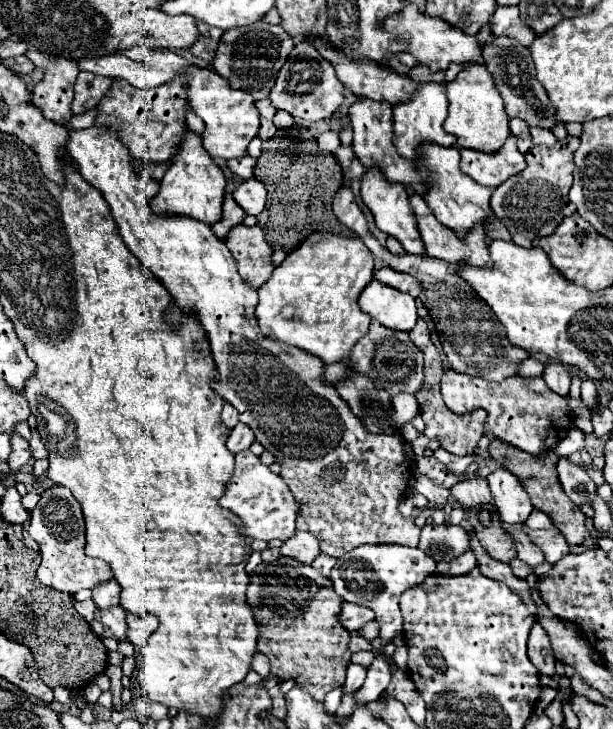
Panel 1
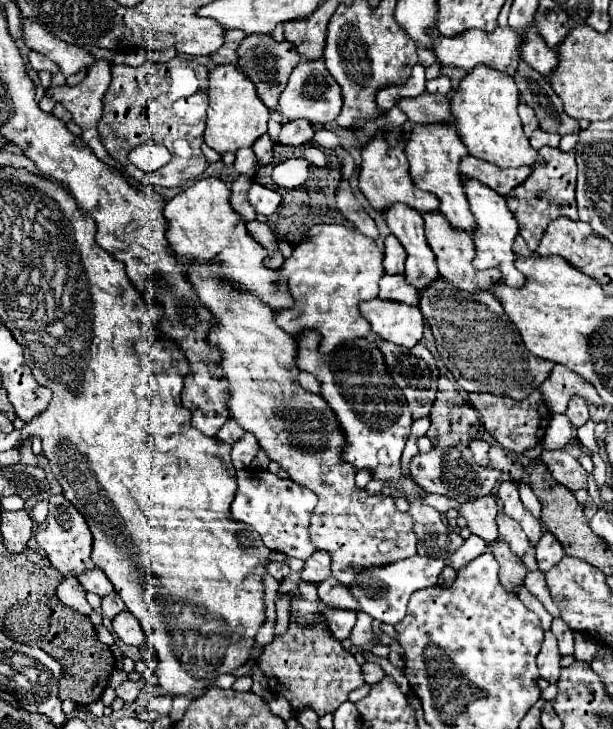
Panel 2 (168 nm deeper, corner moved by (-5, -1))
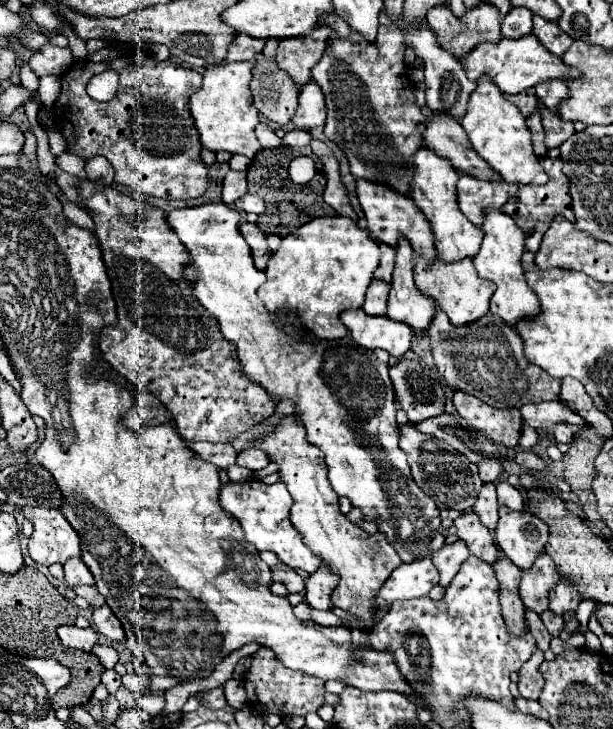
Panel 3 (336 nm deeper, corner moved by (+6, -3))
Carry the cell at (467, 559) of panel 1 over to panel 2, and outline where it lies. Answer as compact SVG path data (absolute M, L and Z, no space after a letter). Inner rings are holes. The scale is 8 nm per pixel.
M469 535L469 539L467 539L449 559L445 560L445 564L449 567L453 567L455 571L459 571L463 565L467 565L469 561L477 559L479 555L483 555L485 549L487 549L487 543L485 543L481 537Z

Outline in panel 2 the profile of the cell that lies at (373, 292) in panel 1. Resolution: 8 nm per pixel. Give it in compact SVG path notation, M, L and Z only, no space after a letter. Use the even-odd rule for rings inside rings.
M379 297L359 305L361 315L371 323L373 333L401 347L415 347L423 335L423 315L417 305L399 305Z

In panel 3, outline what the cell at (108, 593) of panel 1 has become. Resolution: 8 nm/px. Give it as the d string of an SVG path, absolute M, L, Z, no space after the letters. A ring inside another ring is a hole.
M82 557L68 559L68 561L64 563L64 577L66 577L66 585L68 585L65 596L70 600L76 597L76 594L72 591L74 585L94 585L94 577L92 577L92 573L88 571L86 563L82 561Z

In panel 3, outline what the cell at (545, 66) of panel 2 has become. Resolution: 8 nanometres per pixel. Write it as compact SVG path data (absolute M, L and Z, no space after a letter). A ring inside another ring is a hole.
M548 81L536 87L536 95L544 103L544 107L558 113L560 101L568 99L568 85L564 81Z

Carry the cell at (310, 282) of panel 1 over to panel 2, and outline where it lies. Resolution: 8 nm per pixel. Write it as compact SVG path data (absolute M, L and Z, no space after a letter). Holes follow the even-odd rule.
M340 224L314 225L307 238L293 249L293 255L285 259L279 269L279 275L287 279L295 305L291 309L273 311L273 319L295 339L305 331L319 331L319 351L331 353L339 343L371 333L367 319L359 313L359 303L373 299L379 293L379 279L385 275L383 253L373 239Z

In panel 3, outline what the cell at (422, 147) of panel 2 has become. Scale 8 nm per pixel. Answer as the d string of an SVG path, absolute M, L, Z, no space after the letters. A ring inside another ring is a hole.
M422 147L414 155L414 179L412 179L412 199L420 211L424 211L424 217L432 225L434 233L434 247L436 257L444 263L454 263L464 257L474 257L480 249L480 243L484 239L480 227L472 225L460 207L456 207L456 181L458 173L452 169L448 159L440 159L434 151L428 147Z

